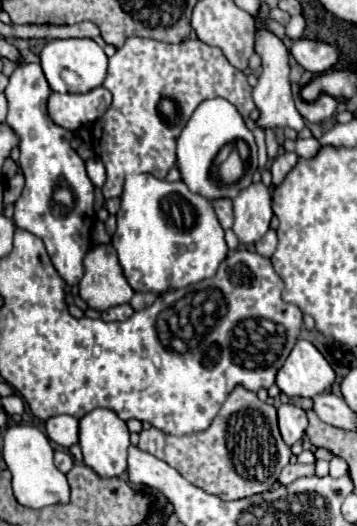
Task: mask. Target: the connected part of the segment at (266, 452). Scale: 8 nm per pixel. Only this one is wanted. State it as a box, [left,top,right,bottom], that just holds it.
[138,386,292,500]

